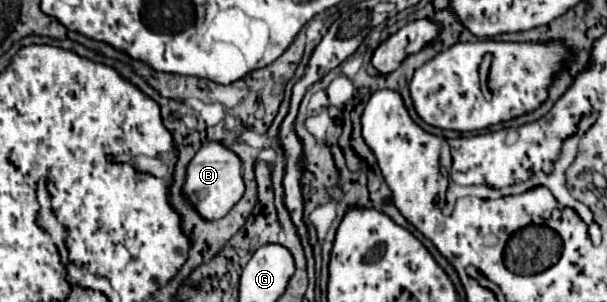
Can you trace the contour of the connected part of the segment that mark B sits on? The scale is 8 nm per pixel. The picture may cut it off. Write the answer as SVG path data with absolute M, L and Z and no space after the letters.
M207 143L203 145L193 161L187 165L185 183L183 183L183 197L187 203L195 207L195 211L205 221L217 221L229 213L229 209L241 199L245 191L241 179L241 161L235 153L227 151L221 143Z

